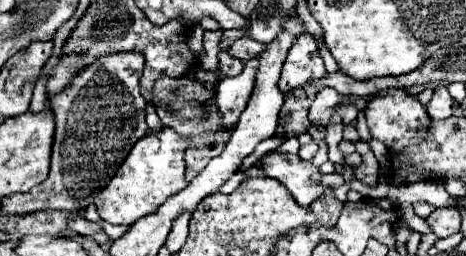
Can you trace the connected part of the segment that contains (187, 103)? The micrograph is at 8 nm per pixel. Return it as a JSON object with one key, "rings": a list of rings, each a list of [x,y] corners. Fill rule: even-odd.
{"rings":[[[162,74],[154,82],[152,102],[156,106],[156,112],[158,112],[160,120],[162,120],[162,124],[174,126],[174,130],[178,130],[178,134],[190,134],[192,144],[186,150],[186,166],[192,172],[200,172],[202,168],[208,166],[210,158],[222,154],[226,142],[230,140],[230,134],[234,132],[232,128],[228,130],[228,128],[222,126],[224,116],[216,106],[216,92],[208,90],[204,82],[194,80],[190,76],[170,78],[170,76]]]}

